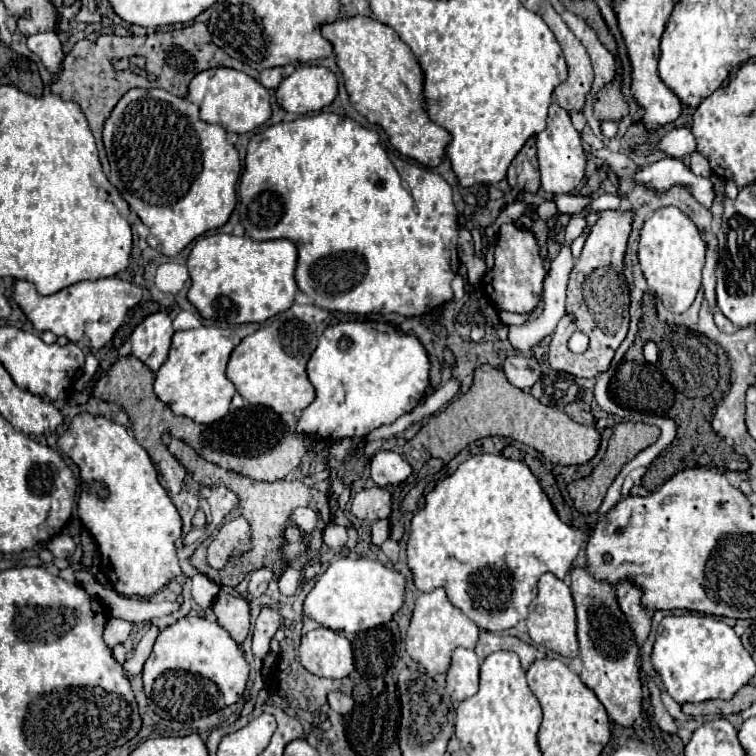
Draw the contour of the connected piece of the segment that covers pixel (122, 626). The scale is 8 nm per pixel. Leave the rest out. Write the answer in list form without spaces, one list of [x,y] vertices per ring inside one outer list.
[[[109,619],[107,627],[105,627],[105,633],[103,633],[103,639],[105,639],[107,647],[113,649],[117,643],[123,643],[129,637],[131,629],[133,629],[133,623],[129,623],[129,621]]]

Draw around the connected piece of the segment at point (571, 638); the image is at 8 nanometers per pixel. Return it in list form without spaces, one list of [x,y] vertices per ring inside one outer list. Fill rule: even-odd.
[[[545,573],[539,579],[539,593],[531,601],[527,623],[529,623],[529,635],[537,645],[543,645],[563,657],[579,655],[579,645],[577,645],[577,635],[575,635],[573,597],[569,593],[569,587],[561,579],[557,579],[555,575]]]

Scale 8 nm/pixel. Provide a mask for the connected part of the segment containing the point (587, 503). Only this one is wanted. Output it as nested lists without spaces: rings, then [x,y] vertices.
[[[619,423],[619,425],[615,425],[603,461],[593,469],[593,473],[589,477],[573,481],[573,483],[567,485],[567,491],[569,491],[569,495],[571,495],[573,503],[575,503],[575,509],[581,511],[583,515],[595,513],[601,507],[601,501],[603,501],[609,485],[615,481],[615,477],[621,473],[621,469],[631,459],[635,459],[643,449],[653,445],[657,441],[657,437],[659,437],[659,427],[657,425],[647,425],[647,423]]]

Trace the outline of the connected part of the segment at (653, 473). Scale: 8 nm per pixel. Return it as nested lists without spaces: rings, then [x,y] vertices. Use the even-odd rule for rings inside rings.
[[[677,395],[675,401],[675,423],[677,423],[677,437],[673,439],[673,443],[649,465],[647,475],[643,477],[643,487],[647,487],[649,491],[655,491],[657,487],[661,487],[667,479],[671,479],[675,473],[689,469],[689,467],[699,467],[699,465],[709,465],[711,469],[719,467],[723,471],[735,469],[735,471],[747,471],[749,469],[749,461],[743,459],[741,455],[737,455],[727,443],[723,443],[715,431],[711,429],[711,417],[713,417],[713,407],[699,407],[699,403],[695,403],[695,399],[687,399],[687,395]]]

